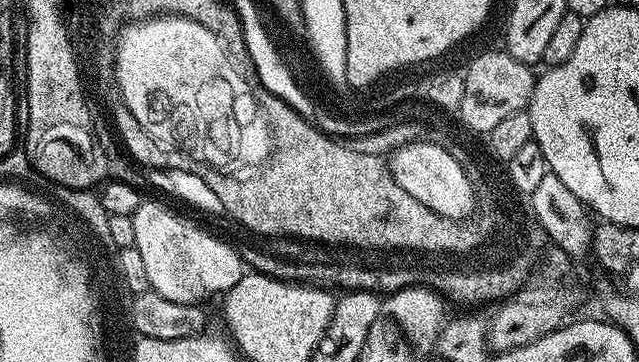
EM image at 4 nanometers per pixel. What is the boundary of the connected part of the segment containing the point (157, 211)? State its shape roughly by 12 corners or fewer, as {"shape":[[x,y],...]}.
{"shape":[[144,199],[131,215],[150,291],[202,305],[245,275],[211,232]]}

